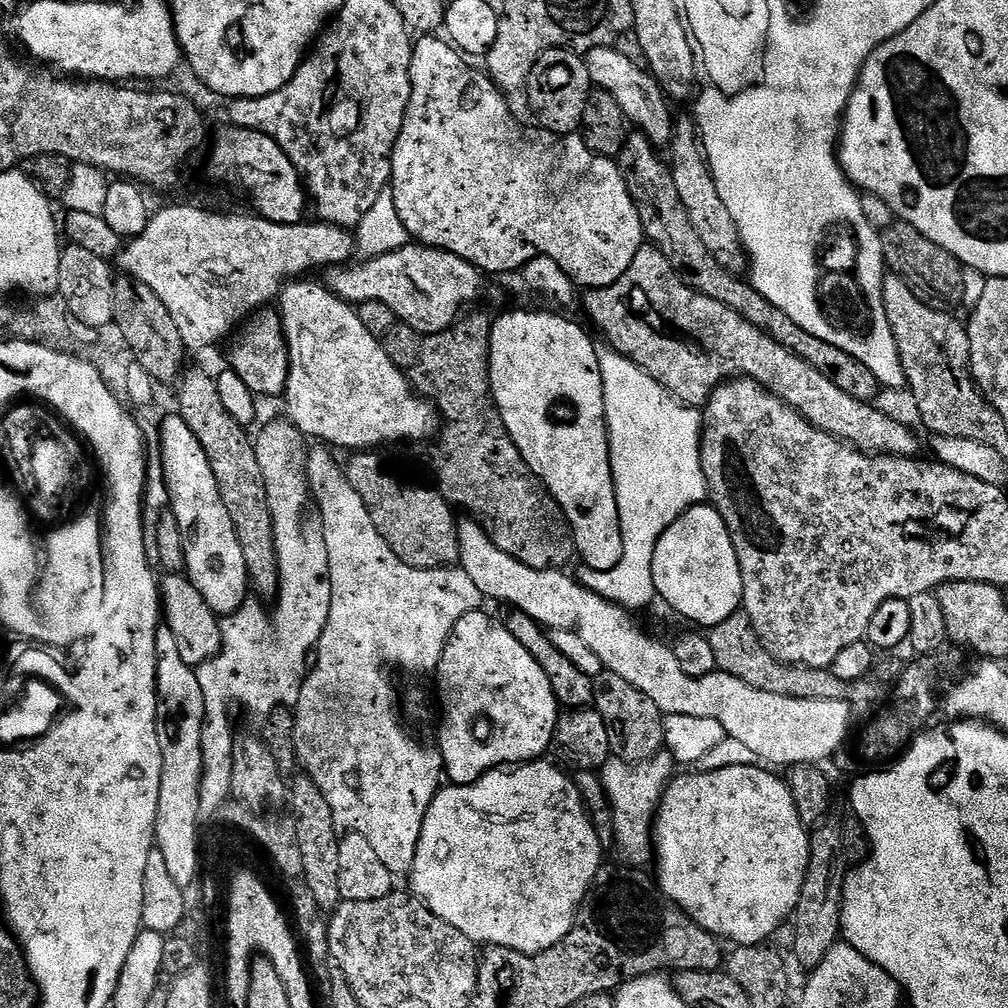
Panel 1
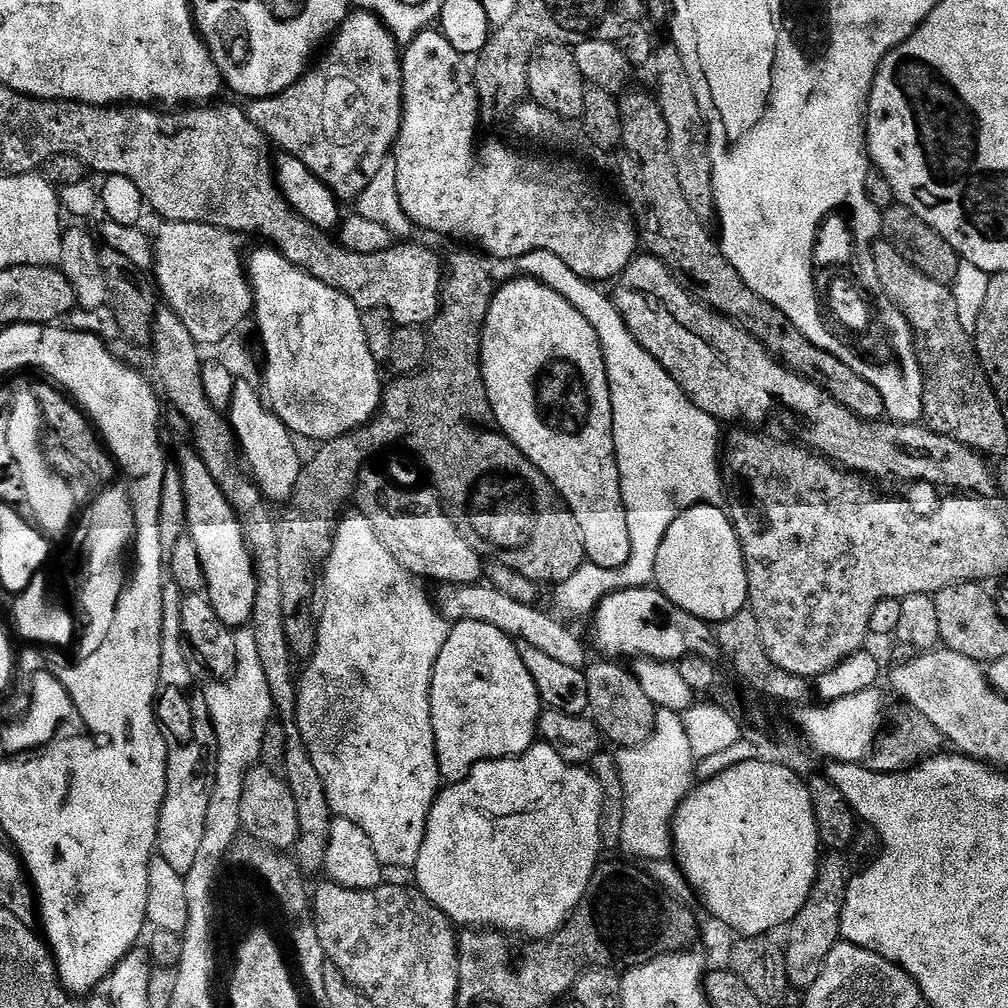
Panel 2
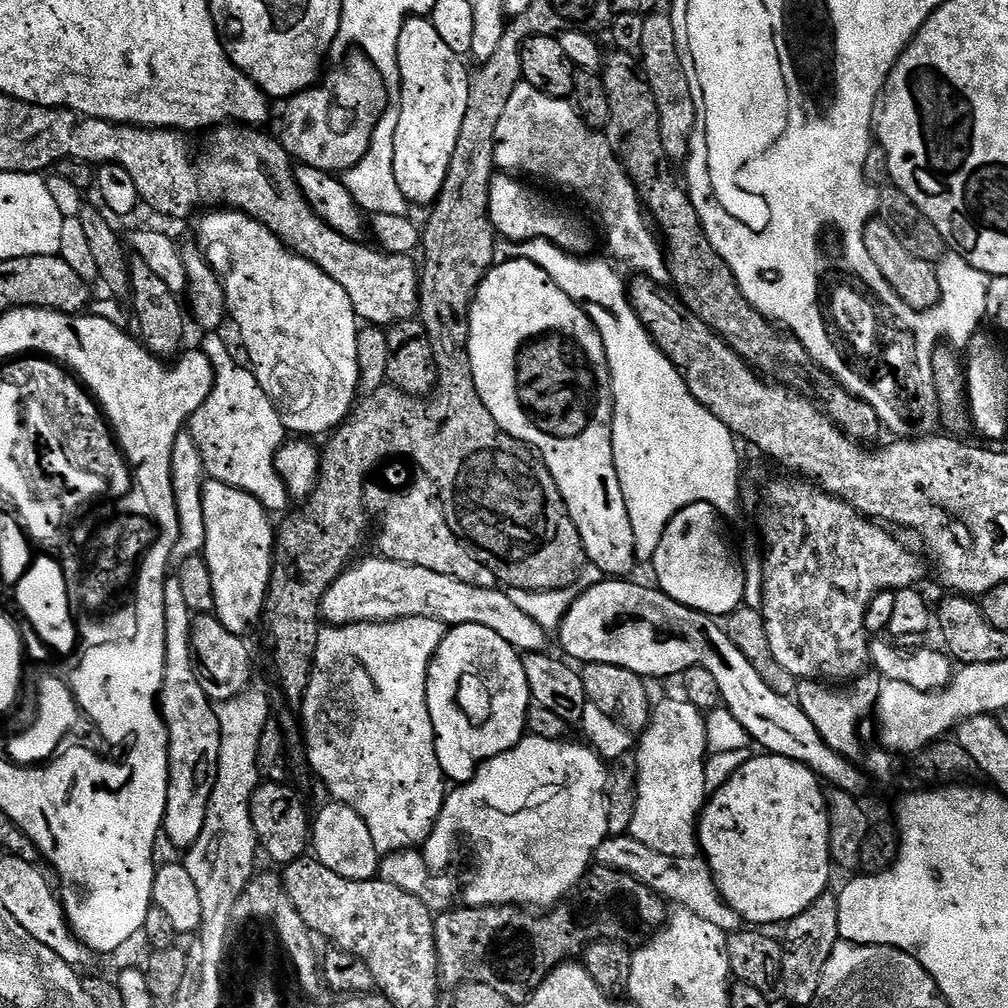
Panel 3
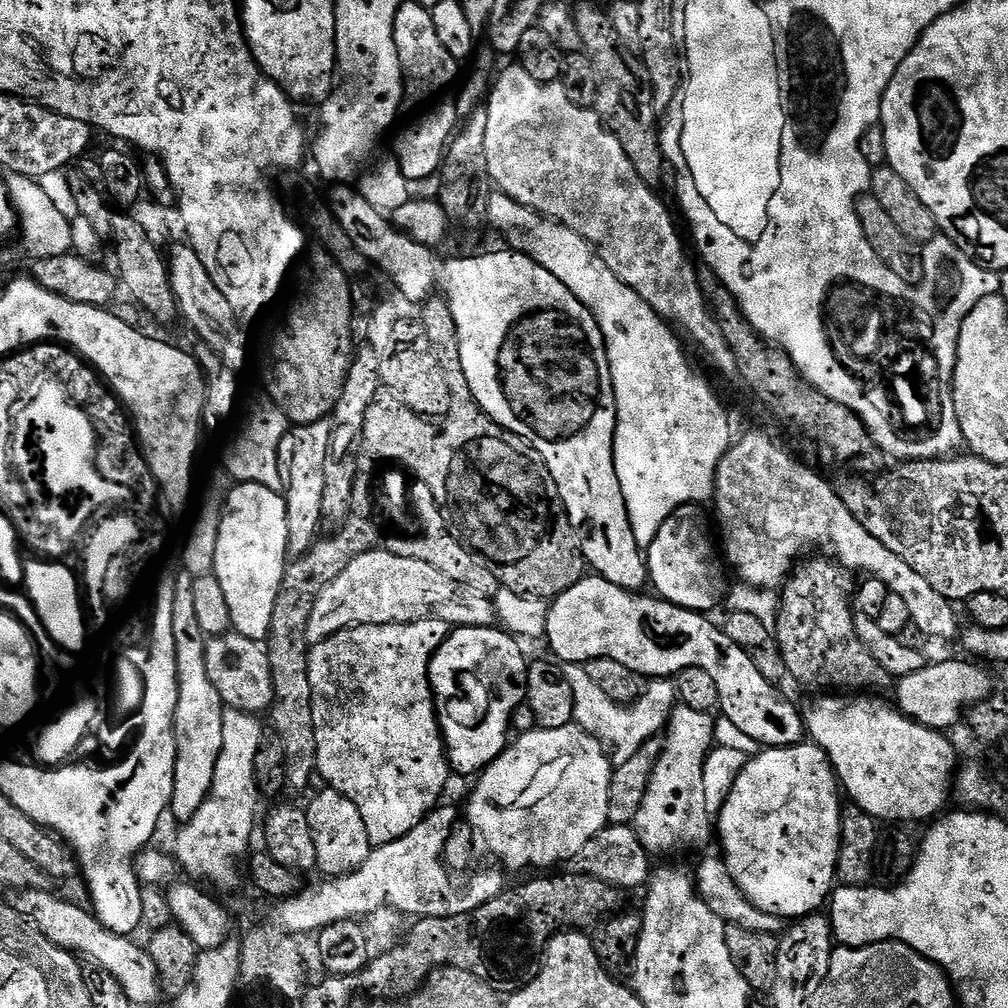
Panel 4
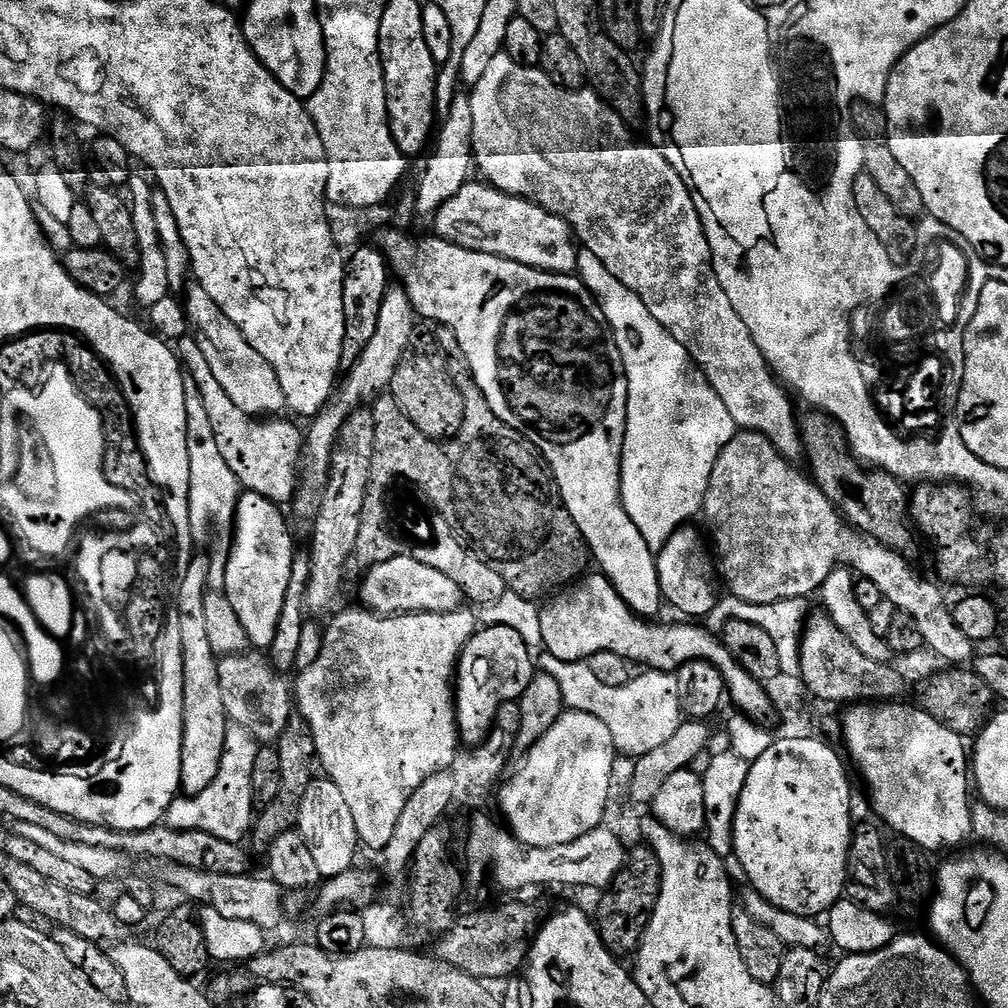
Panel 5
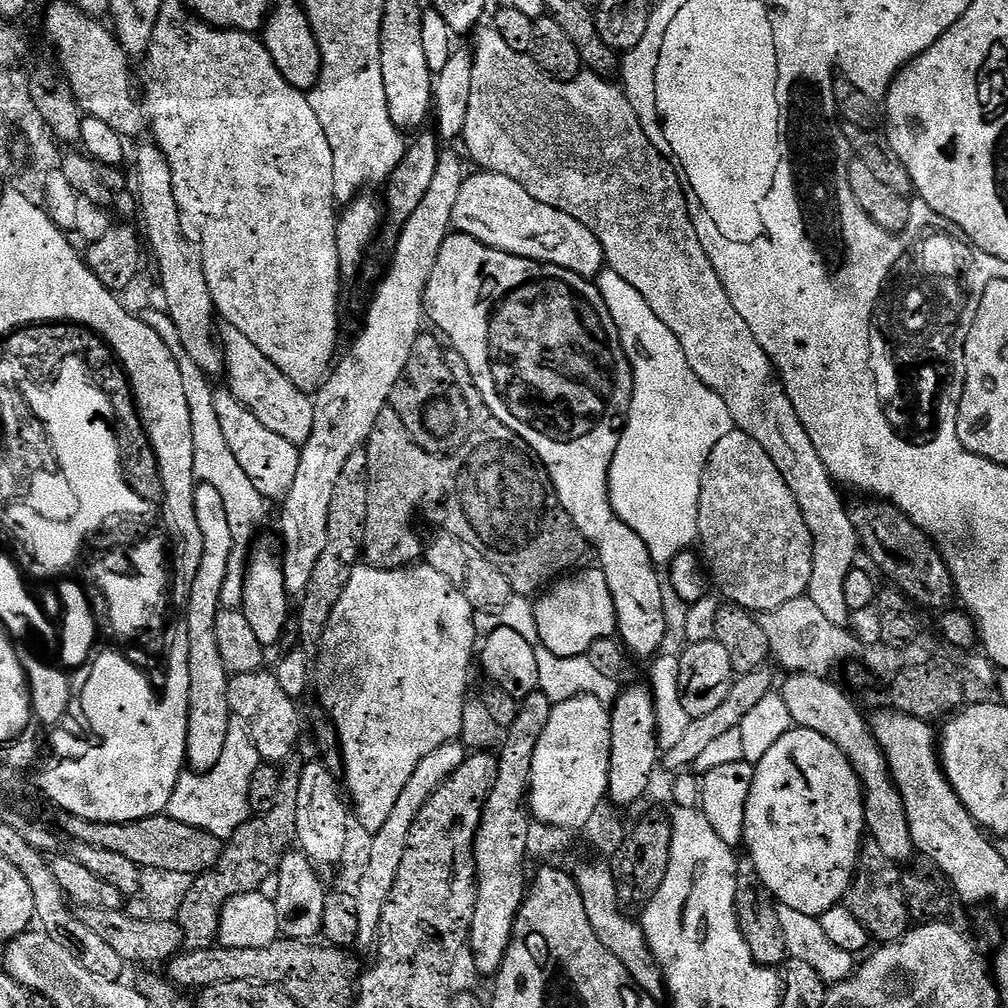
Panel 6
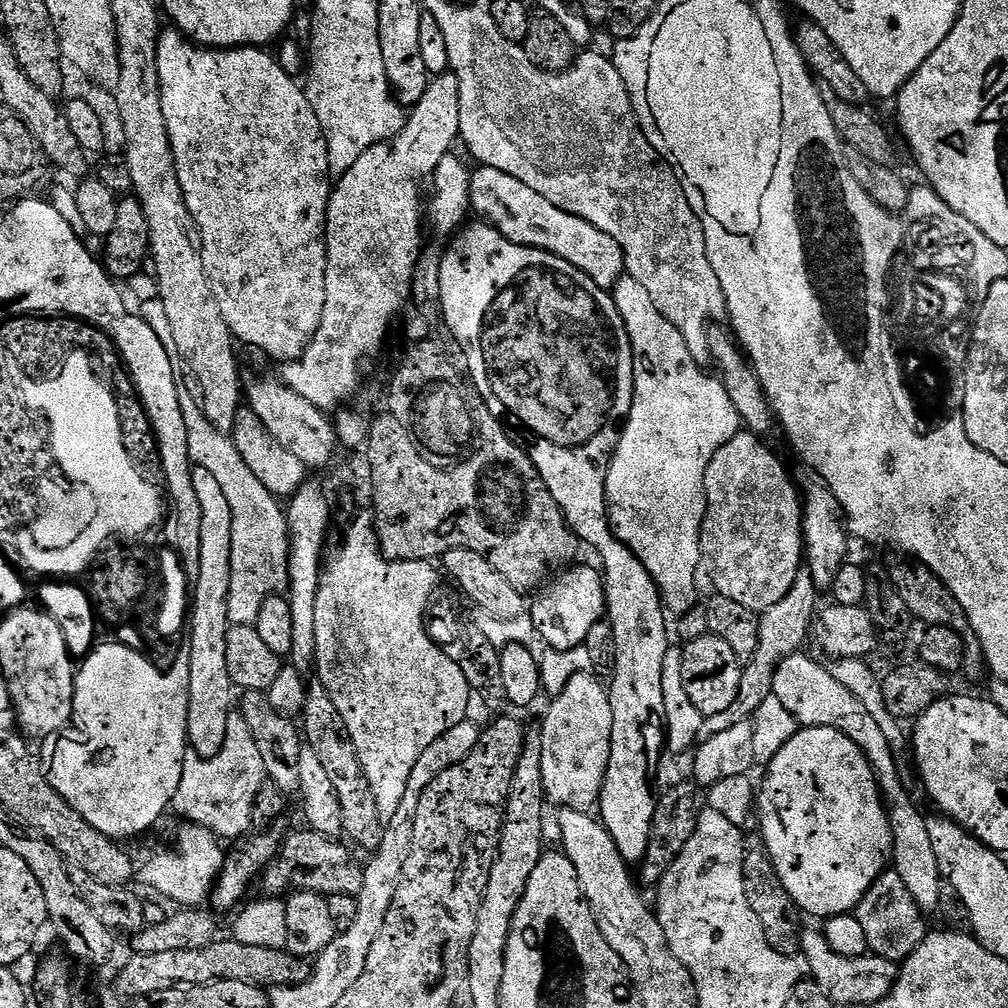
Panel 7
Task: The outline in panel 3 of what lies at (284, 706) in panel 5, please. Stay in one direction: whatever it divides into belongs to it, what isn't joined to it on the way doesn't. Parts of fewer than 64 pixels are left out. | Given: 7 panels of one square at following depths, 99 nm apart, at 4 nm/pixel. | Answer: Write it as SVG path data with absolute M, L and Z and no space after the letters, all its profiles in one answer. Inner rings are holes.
M215 615L196 616L190 630L190 650L198 686L202 686L209 700L229 700L249 691L252 680L252 652L247 648L245 637L230 634Z

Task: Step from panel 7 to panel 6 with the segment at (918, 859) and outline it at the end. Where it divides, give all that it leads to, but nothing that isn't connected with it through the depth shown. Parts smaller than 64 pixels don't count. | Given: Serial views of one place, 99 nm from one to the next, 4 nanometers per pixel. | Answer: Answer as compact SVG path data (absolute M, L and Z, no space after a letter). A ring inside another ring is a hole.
M806 673L792 674L787 679L789 680L782 687L782 695L786 710L790 710L793 725L814 730L814 734L822 734L822 738L830 738L830 742L834 742L834 746L838 746L838 750L846 754L854 774L860 780L860 789L864 791L864 823L867 835L878 842L886 858L898 865L905 865L916 854L910 822L902 794L892 777L888 758L872 733L869 717L863 716L859 706L838 685L831 684L831 679Z

